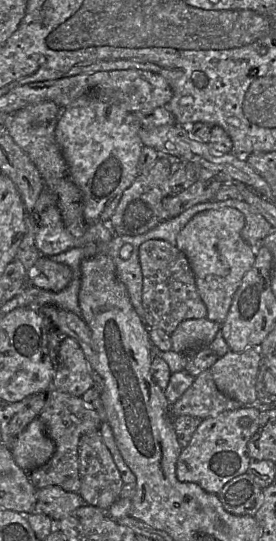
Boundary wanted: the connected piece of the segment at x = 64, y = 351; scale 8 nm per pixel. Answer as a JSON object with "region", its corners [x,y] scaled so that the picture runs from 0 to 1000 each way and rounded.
{"region":[[[228,623],[210,649],[188,717],[297,734],[333,715],[337,699],[301,649],[264,625]]]}

